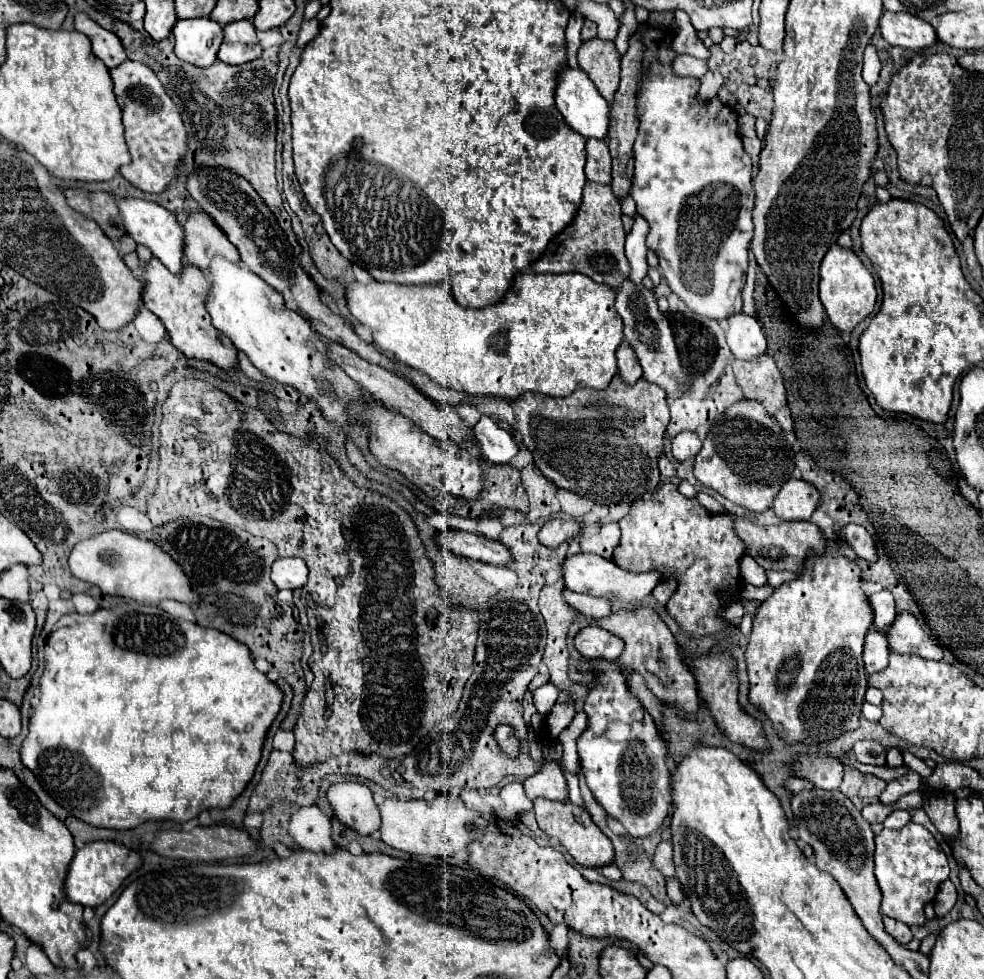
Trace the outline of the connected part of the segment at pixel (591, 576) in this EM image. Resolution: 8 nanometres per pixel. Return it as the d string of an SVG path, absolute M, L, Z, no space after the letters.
M577 552L573 556L567 556L561 562L561 572L563 572L565 586L569 590L581 592L581 594L591 594L591 596L603 596L607 600L619 600L625 606L641 604L645 600L645 596L651 594L651 590L661 580L661 572L649 570L649 572L635 574L635 572L619 568L615 562L611 562L599 554L585 554L585 552Z

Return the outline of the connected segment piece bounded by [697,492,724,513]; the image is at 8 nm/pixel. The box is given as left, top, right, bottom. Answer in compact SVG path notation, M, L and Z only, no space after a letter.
M699 492L697 495L697 500L703 507L705 507L711 513L722 513L724 511L722 505L708 494Z

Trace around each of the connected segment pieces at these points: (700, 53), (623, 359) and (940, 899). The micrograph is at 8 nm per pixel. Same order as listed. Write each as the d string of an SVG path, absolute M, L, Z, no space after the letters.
M677 10L677 26L679 26L679 32L673 38L673 50L677 54L689 54L704 60L709 58L709 48L697 36L697 30L693 28L693 24L689 22L689 16L683 10Z
M623 340L617 348L617 362L619 362L619 374L623 376L623 380L627 382L633 382L643 374L641 370L641 364L635 356L635 350L631 344L627 344L627 340Z
M947 880L947 882L941 884L941 888L939 888L937 896L935 896L935 902L933 902L937 918L943 918L955 906L955 902L957 902L957 890L955 890L953 882Z

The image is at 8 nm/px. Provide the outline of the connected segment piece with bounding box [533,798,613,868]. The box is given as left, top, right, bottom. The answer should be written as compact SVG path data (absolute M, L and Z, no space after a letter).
M535 798L535 816L537 816L537 824L539 828L559 840L565 850L575 858L575 862L579 862L581 866L589 866L589 868L601 868L603 864L613 860L613 846L609 842L609 838L593 824L591 816L587 814L587 810L575 806L571 800L563 800L563 802L555 802L555 800L547 800L547 798Z

